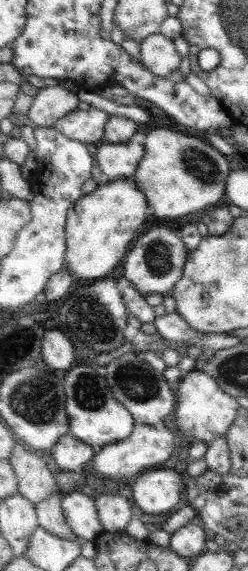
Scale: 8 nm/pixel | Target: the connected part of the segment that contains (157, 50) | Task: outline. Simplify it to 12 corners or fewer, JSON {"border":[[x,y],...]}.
{"border":[[154,33],[139,43],[139,61],[167,77],[180,55],[172,40]]}

